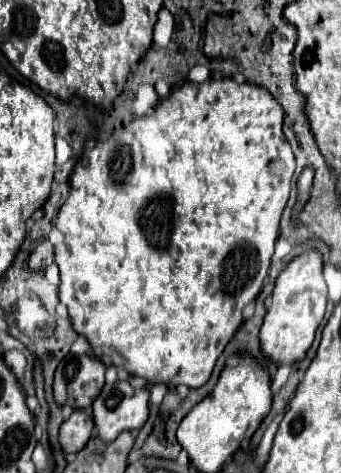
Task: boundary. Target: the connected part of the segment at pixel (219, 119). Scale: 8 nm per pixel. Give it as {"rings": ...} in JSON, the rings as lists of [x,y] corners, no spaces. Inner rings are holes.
{"rings":[[[209,78],[203,84],[187,82],[173,88],[169,96],[159,98],[151,114],[133,118],[107,140],[97,140],[95,146],[83,150],[69,180],[69,196],[57,214],[55,228],[63,234],[63,242],[55,246],[55,262],[61,272],[59,300],[67,306],[73,328],[89,340],[93,350],[101,350],[93,352],[95,356],[113,366],[123,366],[131,376],[141,376],[147,382],[165,382],[171,388],[181,384],[199,388],[209,380],[219,354],[243,322],[243,308],[261,292],[273,246],[279,236],[279,220],[289,200],[291,178],[295,172],[295,156],[281,130],[283,116],[281,104],[263,86],[249,82],[237,84],[233,78]]]}

